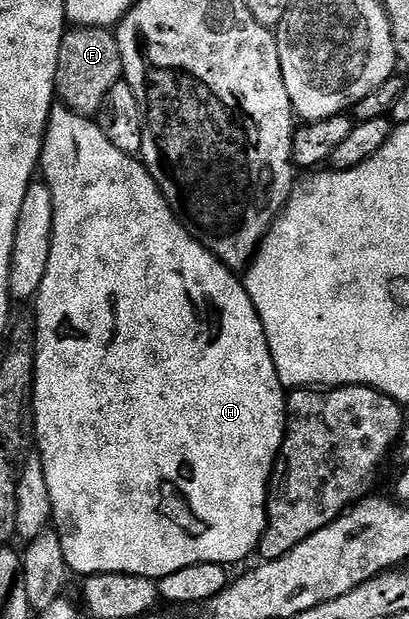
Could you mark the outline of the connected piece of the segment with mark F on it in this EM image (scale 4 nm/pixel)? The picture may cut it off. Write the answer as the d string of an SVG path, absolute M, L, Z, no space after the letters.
M72 26L65 31L56 71L56 96L63 107L79 116L95 117L110 86L121 83L123 74L122 54L118 54L118 42L109 29Z

